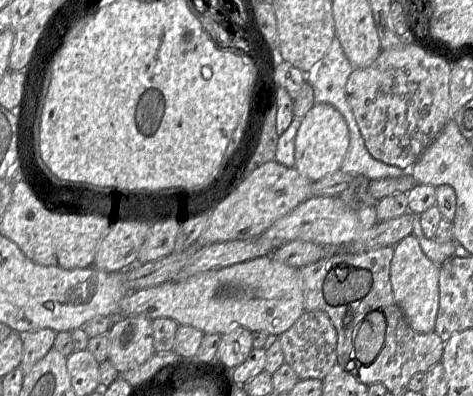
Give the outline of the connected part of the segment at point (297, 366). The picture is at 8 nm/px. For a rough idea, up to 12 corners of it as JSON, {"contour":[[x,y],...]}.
{"contour":[[305,311],[279,337],[300,380],[323,380],[336,364],[337,331]]}

